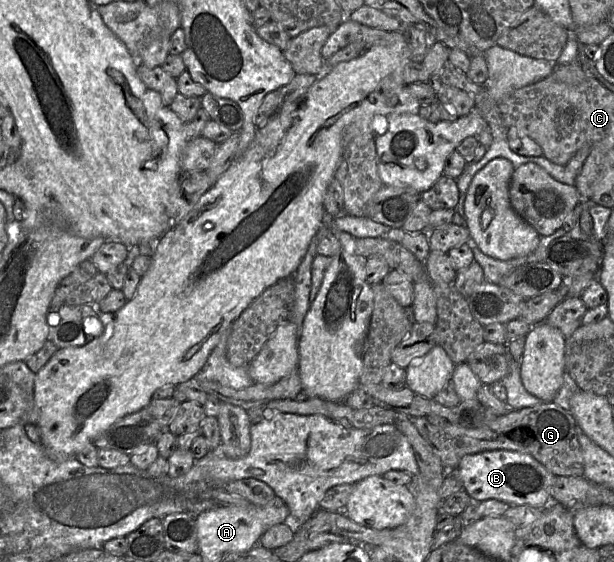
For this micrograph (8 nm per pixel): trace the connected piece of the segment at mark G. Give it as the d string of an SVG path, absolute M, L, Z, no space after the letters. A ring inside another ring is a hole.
M553 401L518 410L510 409L480 427L464 427L450 422L444 426L435 426L422 416L412 418L412 422L447 471L456 468L465 455L510 450L532 456L554 476L584 475L583 454L575 431L576 421L570 411Z

